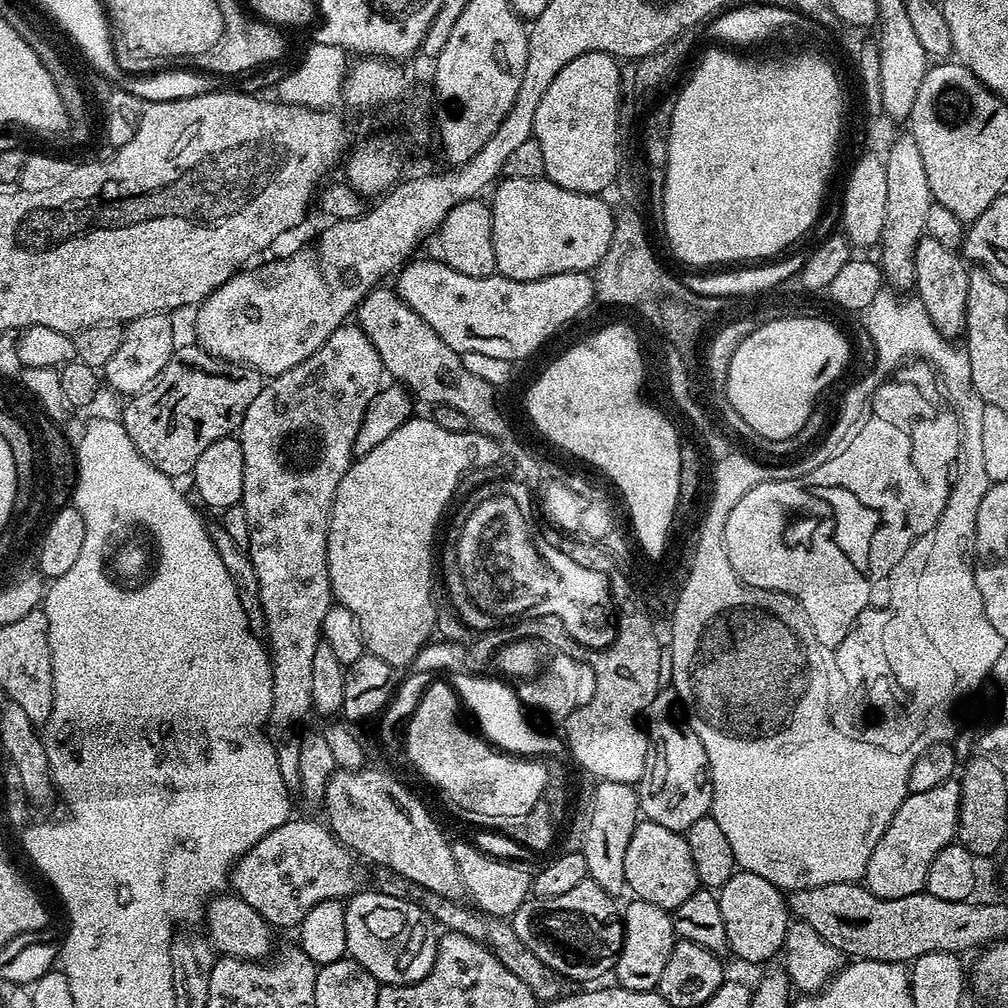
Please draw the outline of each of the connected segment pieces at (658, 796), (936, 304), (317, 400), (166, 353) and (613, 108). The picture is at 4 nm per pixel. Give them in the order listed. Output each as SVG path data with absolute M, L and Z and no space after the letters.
M661 687L646 713L646 731L650 745L648 770L638 785L643 819L658 822L666 830L687 833L698 818L712 810L712 771L702 738L687 724L675 720L678 697L676 689Z
M925 234L921 236L916 247L914 266L916 267L914 292L922 306L926 306L930 322L934 322L934 326L945 338L963 337L966 326L969 265L956 252L946 250L946 246L941 246L934 238Z
M345 322L338 330L334 330L334 334L330 334L330 338L326 338L326 342L322 346L318 346L318 350L314 350L314 354L310 354L310 358L306 358L306 362L298 362L298 366L286 370L286 374L271 377L261 387L258 398L254 398L254 402L250 402L250 410L246 410L238 429L238 439L242 446L242 466L244 467L240 505L246 510L246 522L250 526L250 538L246 551L250 562L254 562L254 574L258 574L258 590L260 591L262 610L264 611L263 635L266 637L268 658L272 662L272 715L268 718L268 737L276 751L278 770L282 774L282 782L286 782L286 786L290 790L295 789L300 783L300 771L298 770L298 762L302 758L300 723L307 718L308 712L313 711L312 699L310 698L310 681L314 650L318 650L318 646L322 643L322 622L326 618L326 610L331 608L334 603L330 578L328 577L328 559L326 558L328 515L332 509L334 494L338 490L338 482L342 482L346 470L352 465L354 438L358 434L358 426L362 426L364 421L366 406L370 406L374 394L380 391L382 387L380 379L385 379L385 376L384 364L378 358L378 350L374 350L370 338L366 338L366 334L359 324Z
M155 312L142 318L134 318L123 325L120 345L114 350L114 358L106 362L102 369L103 379L124 398L140 395L145 388L160 377L160 371L170 362L172 353L177 347L176 332L172 329L171 315Z
M587 52L578 58L574 58L574 62L570 62L566 66L562 66L562 70L558 70L558 74L554 78L554 82L550 82L550 86L546 86L546 94L542 94L542 102L538 102L538 110L534 114L534 126L532 127L534 139L542 146L542 158L544 159L544 176L549 180L553 180L558 186L562 186L566 190L574 190L575 192L586 192L589 194L600 194L605 190L611 189L616 179L616 173L620 171L622 157L620 157L620 128L616 125L616 115L620 112L620 68L617 57L609 56L607 52Z

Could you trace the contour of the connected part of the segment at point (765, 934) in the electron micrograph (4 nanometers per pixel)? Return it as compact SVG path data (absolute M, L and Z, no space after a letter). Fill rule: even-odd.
M737 870L718 890L722 922L726 922L728 948L748 964L760 964L784 947L784 935L790 923L785 893L754 870Z

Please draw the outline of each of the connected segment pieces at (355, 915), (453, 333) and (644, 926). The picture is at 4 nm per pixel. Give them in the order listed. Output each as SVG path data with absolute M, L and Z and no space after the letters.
M375 890L357 891L347 897L344 904L346 914L346 946L347 955L358 961L368 973L381 985L385 984L417 984L434 966L436 945L438 943L438 925L431 916L427 916L418 906L402 898L390 898L390 894L382 894Z
M439 258L416 259L409 259L399 269L394 291L450 350L461 354L473 352L519 362L534 355L559 328L594 304L594 286L586 272L554 274L537 280L511 280L499 274L470 278L470 274L458 274Z
M635 898L622 908L624 921L624 941L620 957L614 969L615 983L626 990L650 992L660 987L662 970L666 970L666 961L670 958L670 950L674 950L678 939L672 918L667 908L654 906L654 902L646 902Z

